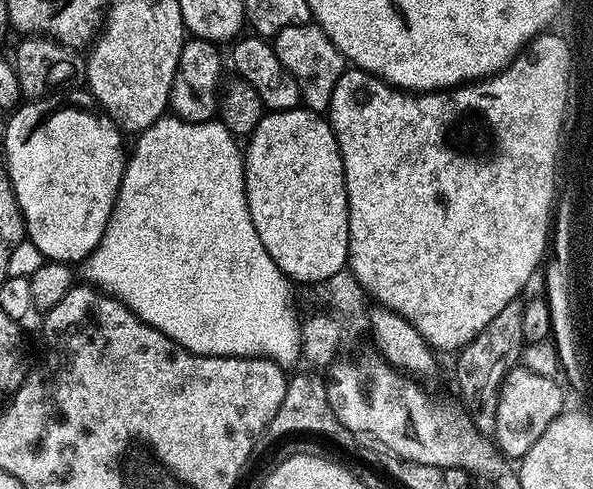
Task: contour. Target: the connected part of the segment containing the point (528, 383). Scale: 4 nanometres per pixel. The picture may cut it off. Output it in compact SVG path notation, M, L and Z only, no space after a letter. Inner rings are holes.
M518 364L507 372L507 376L501 381L493 429L495 445L506 458L524 458L531 444L535 444L535 440L539 440L539 436L543 436L543 432L547 432L550 424L563 413L564 406L561 405L565 398L557 384L557 378L539 376L539 372L531 372L524 364Z

